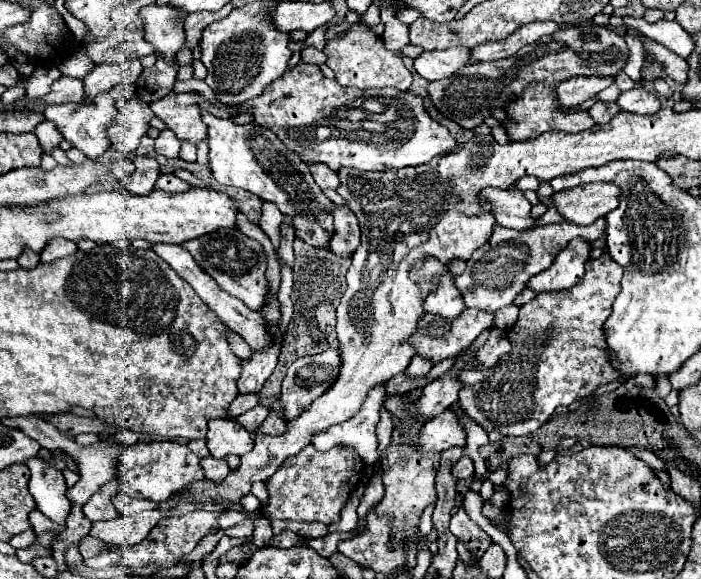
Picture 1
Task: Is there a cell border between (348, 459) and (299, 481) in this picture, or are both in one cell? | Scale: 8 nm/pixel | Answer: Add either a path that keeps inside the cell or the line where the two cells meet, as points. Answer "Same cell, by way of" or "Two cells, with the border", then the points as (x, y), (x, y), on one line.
Same cell, by way of (346, 453), (312, 468)

